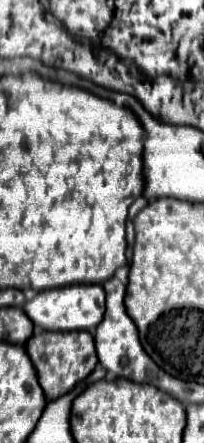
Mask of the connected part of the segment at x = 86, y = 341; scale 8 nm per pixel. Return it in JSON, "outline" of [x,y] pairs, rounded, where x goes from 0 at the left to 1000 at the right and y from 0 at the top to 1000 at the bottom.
{"outline":[[[181,747],[132,774],[123,792],[181,837],[191,869],[221,883],[221,896],[279,901],[319,887],[338,887],[387,860],[407,860],[475,824],[475,797],[466,797],[466,770],[456,756],[426,747],[377,752],[240,752],[240,747]]]}

